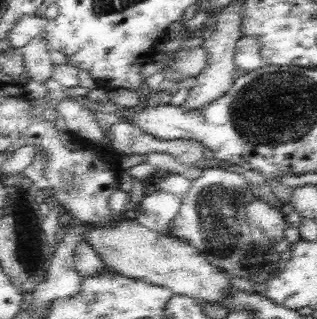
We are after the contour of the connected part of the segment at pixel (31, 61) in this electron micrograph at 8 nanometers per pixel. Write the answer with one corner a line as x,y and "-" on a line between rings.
38,35
21,47
27,76
39,84
45,84
53,76
53,64
49,56
51,48
43,37

